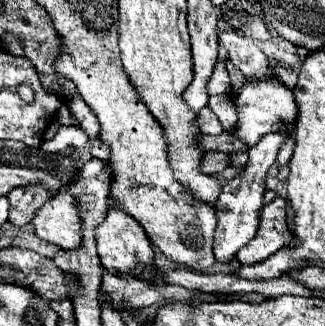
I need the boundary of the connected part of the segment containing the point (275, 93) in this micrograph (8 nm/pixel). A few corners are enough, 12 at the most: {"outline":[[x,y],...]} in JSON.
{"outline":[[244,36],[220,44],[246,82],[230,94],[230,130],[248,148],[278,126],[294,124],[296,102]]}

